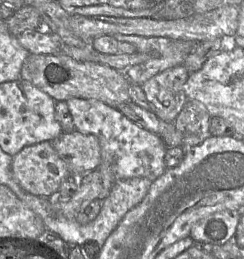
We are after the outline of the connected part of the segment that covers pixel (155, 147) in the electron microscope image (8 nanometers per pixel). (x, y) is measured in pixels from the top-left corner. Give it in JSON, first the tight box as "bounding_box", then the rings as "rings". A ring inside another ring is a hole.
{"bounding_box":[66,98,167,184],"rings":[[[71,98],[66,102],[73,118],[75,130],[84,134],[93,134],[99,140],[101,159],[96,169],[101,173],[102,179],[109,179],[113,184],[119,180],[135,177],[144,177],[155,181],[165,172],[167,167],[164,163],[164,156],[167,147],[159,135],[142,128],[122,114],[117,108],[111,107],[102,101]]]}

